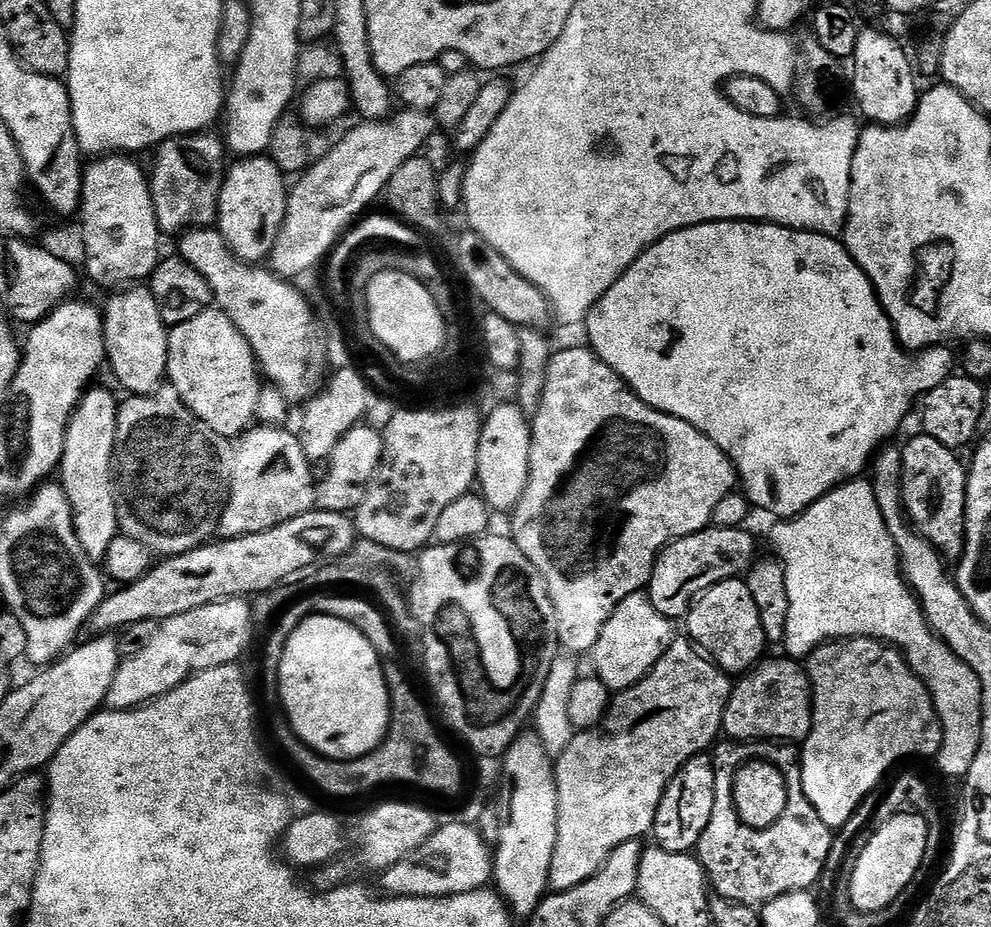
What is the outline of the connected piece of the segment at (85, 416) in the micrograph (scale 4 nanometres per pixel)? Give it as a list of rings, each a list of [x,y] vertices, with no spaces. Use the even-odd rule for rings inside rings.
[[[89,387],[80,399],[80,405],[72,411],[58,469],[58,483],[63,486],[72,507],[74,530],[78,534],[78,542],[82,542],[82,550],[86,550],[93,562],[100,562],[110,550],[110,542],[114,542],[120,532],[112,474],[120,404],[110,389],[96,387]]]

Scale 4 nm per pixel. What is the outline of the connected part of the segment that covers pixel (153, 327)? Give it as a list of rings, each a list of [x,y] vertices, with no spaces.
[[[136,286],[131,290],[120,290],[108,300],[108,305],[103,305],[104,318],[104,350],[106,364],[116,375],[116,380],[125,388],[125,393],[134,396],[151,396],[156,388],[165,379],[168,371],[168,333],[169,325],[165,324],[162,314],[158,314],[158,302],[154,302],[151,291],[144,286]]]

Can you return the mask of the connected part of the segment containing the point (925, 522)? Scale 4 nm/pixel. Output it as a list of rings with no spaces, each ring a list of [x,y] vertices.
[[[917,434],[902,448],[902,494],[904,511],[920,535],[941,550],[963,549],[964,507],[968,489],[968,468],[953,449],[934,438]]]

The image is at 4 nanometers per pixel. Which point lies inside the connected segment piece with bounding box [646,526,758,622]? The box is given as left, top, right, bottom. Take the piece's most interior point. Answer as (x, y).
(685, 568)

